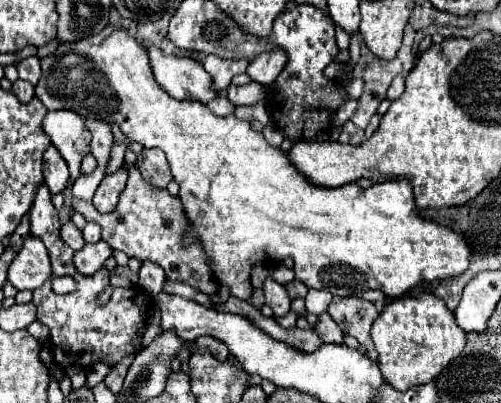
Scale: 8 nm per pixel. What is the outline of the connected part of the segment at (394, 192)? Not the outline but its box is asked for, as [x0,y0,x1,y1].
[35,24,469,300]

